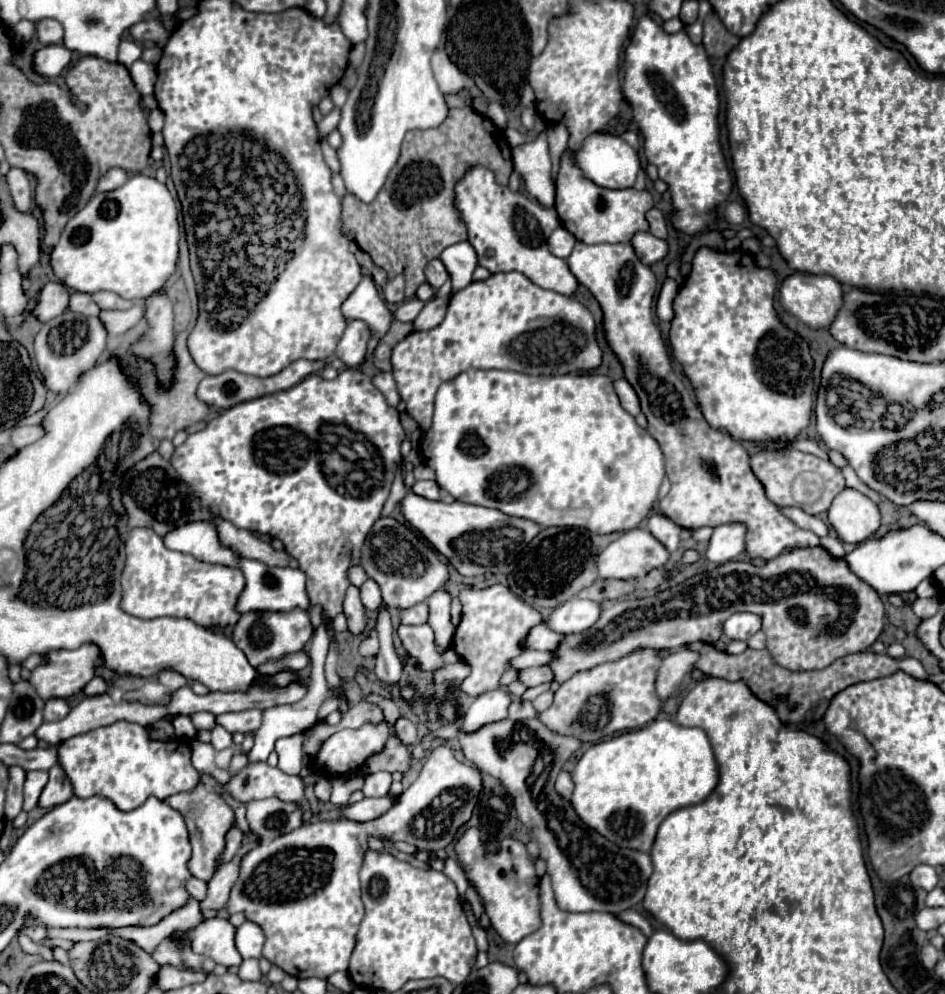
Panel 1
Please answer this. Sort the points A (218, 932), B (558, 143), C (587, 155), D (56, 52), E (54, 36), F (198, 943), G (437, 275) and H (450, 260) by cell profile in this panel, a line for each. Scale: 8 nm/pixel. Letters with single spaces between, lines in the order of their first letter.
A F
B
C
D
E
G
H

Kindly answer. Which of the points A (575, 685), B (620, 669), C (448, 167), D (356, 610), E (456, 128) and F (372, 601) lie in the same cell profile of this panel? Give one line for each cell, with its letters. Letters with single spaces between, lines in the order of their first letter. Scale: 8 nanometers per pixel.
A B
C E
D
F

